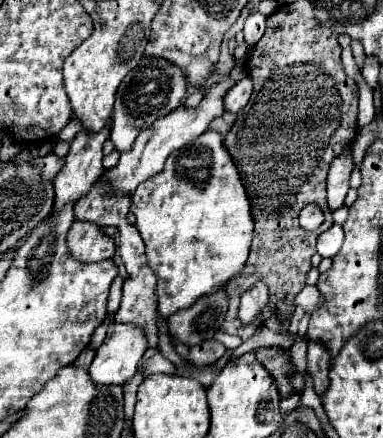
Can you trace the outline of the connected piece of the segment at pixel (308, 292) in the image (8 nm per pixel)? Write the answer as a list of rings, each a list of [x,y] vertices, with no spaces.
[[[305,286],[305,288],[297,294],[295,302],[301,304],[301,308],[305,310],[305,314],[313,314],[315,310],[321,308],[323,298],[321,298],[321,292],[319,292],[315,286]]]

